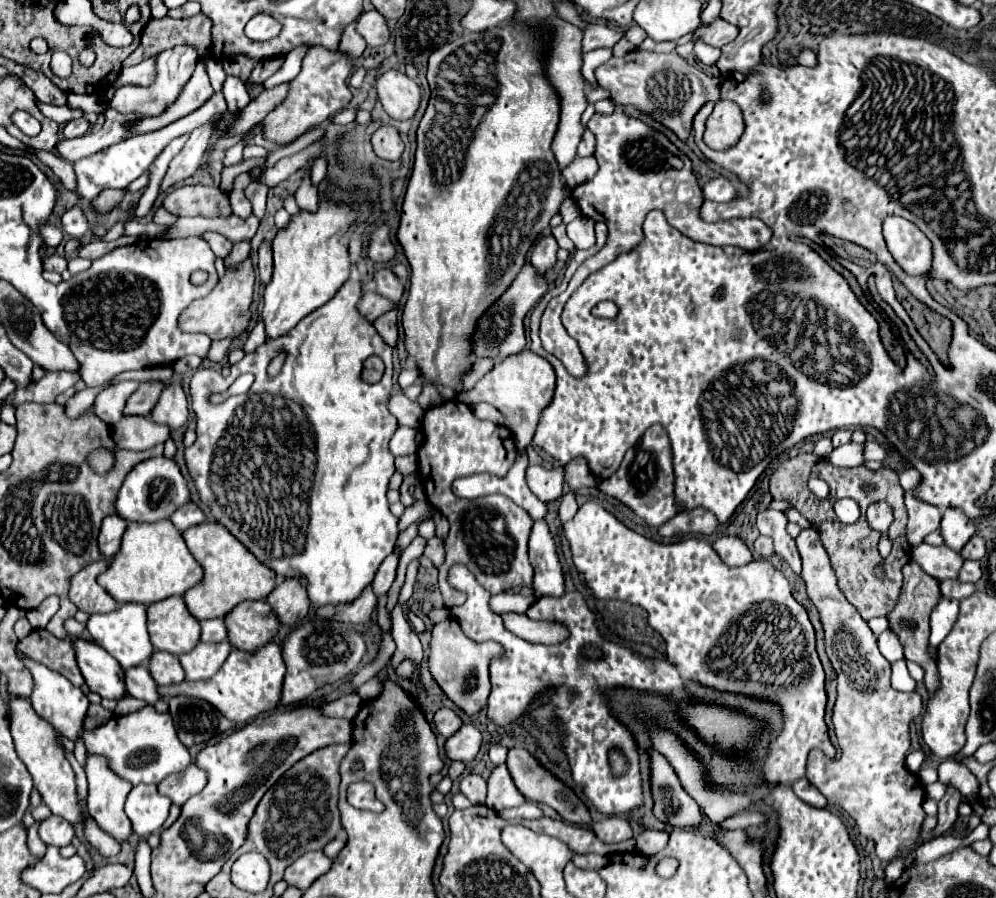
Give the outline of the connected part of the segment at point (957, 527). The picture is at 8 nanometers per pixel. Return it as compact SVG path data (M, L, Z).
M948 508L948 510L944 510L940 532L944 536L944 544L950 546L952 550L960 552L964 548L964 544L976 532L976 526L974 526L974 520L970 520L964 512L960 512L956 508Z

